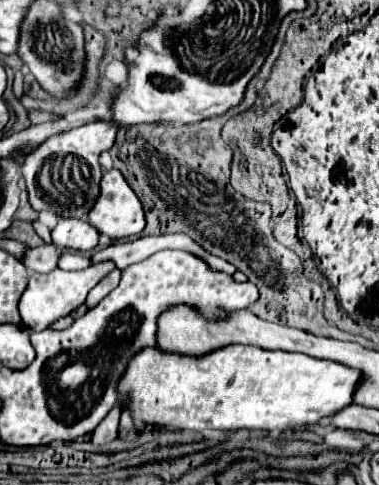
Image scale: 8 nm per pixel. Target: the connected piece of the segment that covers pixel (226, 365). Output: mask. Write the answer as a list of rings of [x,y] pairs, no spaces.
[[[232,344],[220,350],[212,350],[204,358],[180,358],[180,354],[164,354],[160,346],[148,346],[140,354],[132,356],[128,370],[116,384],[118,398],[124,400],[124,408],[132,410],[136,424],[166,424],[180,430],[288,430],[294,426],[316,424],[320,418],[332,416],[340,408],[352,402],[352,390],[360,380],[360,372],[342,366],[332,360],[318,360],[298,352],[262,350],[256,346]]]

